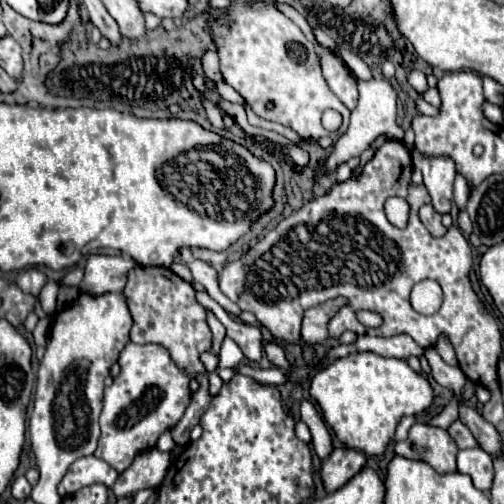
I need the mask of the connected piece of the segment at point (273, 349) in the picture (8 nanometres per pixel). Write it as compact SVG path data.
M269 344L269 346L265 346L265 352L267 352L269 360L271 360L275 366L279 366L279 368L289 368L287 358L285 358L283 350L281 350L277 344Z

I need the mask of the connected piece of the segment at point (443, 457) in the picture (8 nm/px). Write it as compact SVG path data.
M415 424L409 430L409 438L403 442L407 450L399 452L399 456L411 458L411 460L423 460L431 464L439 474L455 472L455 456L457 456L457 444L447 434L447 430L427 426L427 424Z

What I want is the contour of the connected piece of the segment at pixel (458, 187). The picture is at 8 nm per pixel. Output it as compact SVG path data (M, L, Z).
M455 178L455 204L459 210L467 208L467 198L469 198L469 184L465 178Z

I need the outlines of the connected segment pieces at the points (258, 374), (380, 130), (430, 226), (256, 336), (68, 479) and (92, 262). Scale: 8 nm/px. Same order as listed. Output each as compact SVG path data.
M239 366L236 369L236 373L243 374L245 376L253 376L257 382L261 384L273 384L273 386L279 386L285 382L285 376L279 372L279 370L265 370L265 368L252 368L250 366Z
M372 79L367 81L357 80L359 91L359 104L357 108L351 112L351 124L347 128L347 132L335 140L333 144L333 154L329 156L329 160L323 166L317 166L317 172L321 170L333 170L339 164L347 162L353 156L359 156L363 150L367 150L381 134L385 134L391 140L403 140L403 130L397 126L395 118L397 118L397 94L393 90L393 86L385 80Z
M425 204L425 206L419 208L419 220L425 224L425 228L433 236L443 236L445 234L445 226L441 224L441 216L433 210L431 204Z
M197 292L197 302L203 308L211 310L221 320L221 324L227 328L227 336L241 348L245 358L249 358L251 362L259 362L261 360L263 346L261 346L261 332L259 332L259 328L243 324L239 320L233 320L215 300L209 298L207 292Z
M85 456L85 458L75 460L69 466L69 470L67 470L65 478L61 480L57 492L65 498L65 496L77 492L79 488L97 484L97 482L101 482L105 486L113 486L117 476L119 474L109 464L105 464L103 460L99 460L95 456Z
M89 256L79 290L89 292L89 296L101 296L105 292L123 292L127 272L133 266L135 260L129 260L125 256Z

